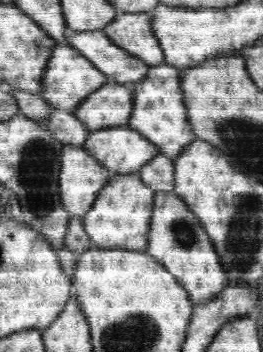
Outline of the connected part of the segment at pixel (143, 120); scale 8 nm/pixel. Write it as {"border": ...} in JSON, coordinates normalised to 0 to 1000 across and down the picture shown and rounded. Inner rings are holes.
{"border":[[[624,176],[574,188],[551,224],[498,241],[510,259],[510,307],[487,358],[536,375],[601,418],[616,440],[650,452],[684,443],[688,432],[749,392],[734,355],[719,349],[688,205],[688,196]]]}

